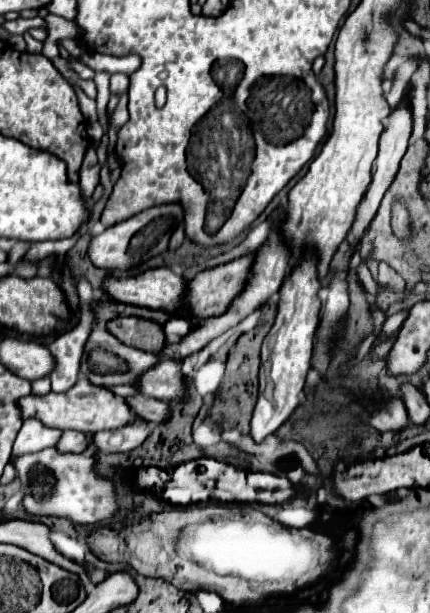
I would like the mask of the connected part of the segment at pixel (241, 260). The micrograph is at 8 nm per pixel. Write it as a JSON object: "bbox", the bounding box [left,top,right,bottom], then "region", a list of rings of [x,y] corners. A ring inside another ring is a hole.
{"bbox":[189,252,257,318],"region":[[[249,252],[239,256],[227,264],[219,264],[215,268],[203,270],[195,280],[189,282],[189,310],[195,318],[211,318],[221,316],[229,302],[241,294],[241,286],[245,286],[245,278],[253,268],[257,252]]]}

